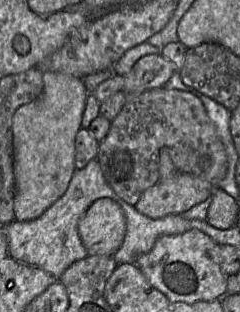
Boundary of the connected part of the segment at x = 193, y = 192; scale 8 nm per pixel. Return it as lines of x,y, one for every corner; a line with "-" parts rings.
162,147
159,152
159,178
153,186
143,192
134,207
141,214
153,219
171,214
182,214
212,196
214,188
210,182
200,177
177,170
168,148

